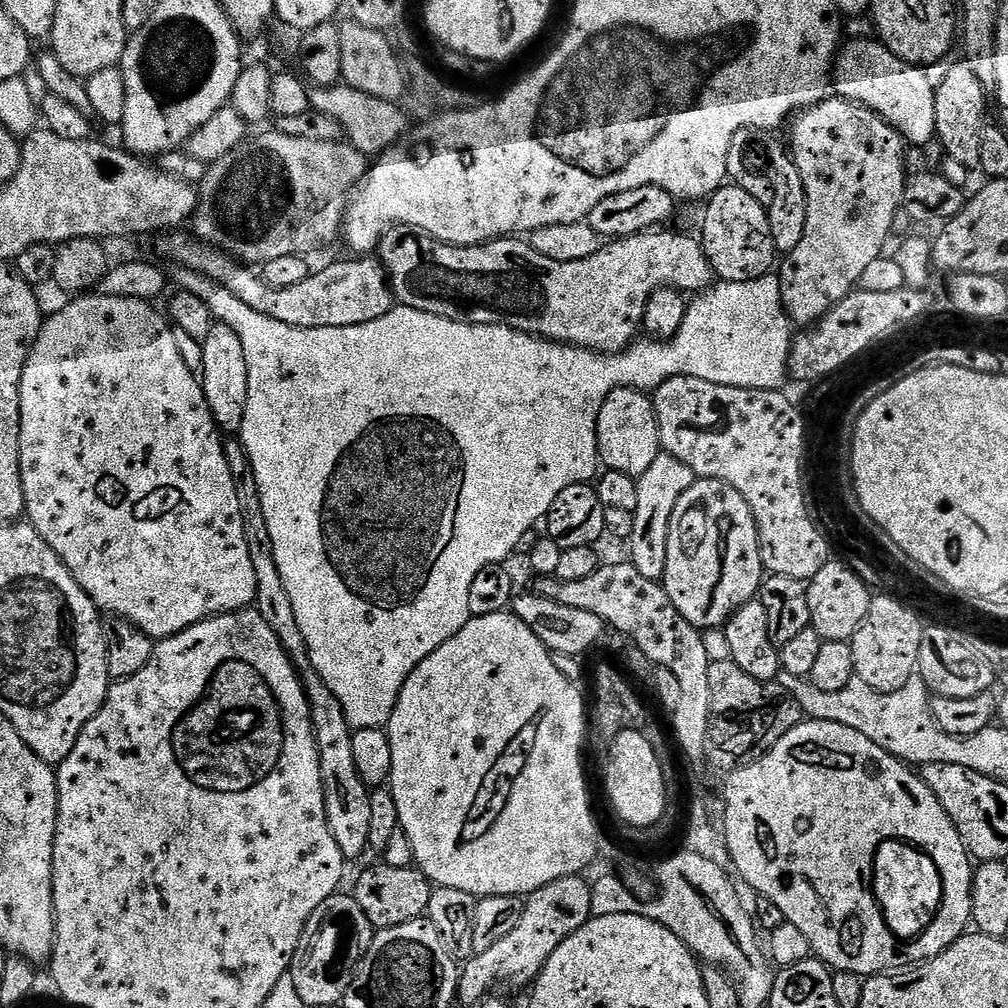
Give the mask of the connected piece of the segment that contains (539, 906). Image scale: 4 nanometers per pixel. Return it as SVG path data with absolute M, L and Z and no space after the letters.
M583 875L563 876L546 886L542 886L537 892L531 893L524 901L524 912L521 920L509 933L496 938L487 949L479 954L473 955L474 958L468 965L463 965L462 975L459 977L458 984L464 988L492 988L495 984L525 984L531 985L540 971L546 966L550 954L566 942L574 930L578 930L587 920L592 919L592 886Z

